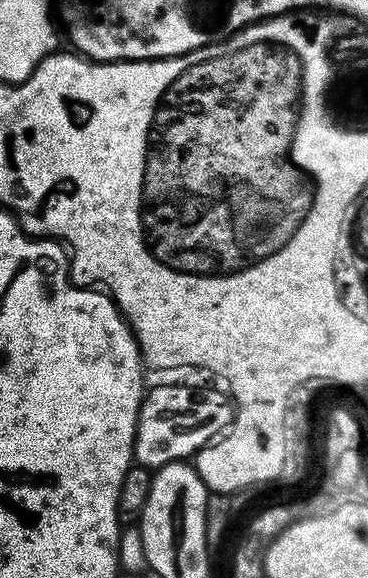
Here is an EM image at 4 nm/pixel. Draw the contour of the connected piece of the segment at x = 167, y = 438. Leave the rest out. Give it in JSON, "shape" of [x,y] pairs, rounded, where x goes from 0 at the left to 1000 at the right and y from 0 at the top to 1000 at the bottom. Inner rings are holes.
{"shape":[[[427,664],[408,678],[402,673],[391,680],[372,718],[372,754],[361,761],[370,801],[383,801],[402,813],[424,813],[448,803],[511,798],[582,766],[633,732],[636,718],[639,701],[630,690],[614,680],[609,685],[590,671],[522,671],[514,664]]]}

